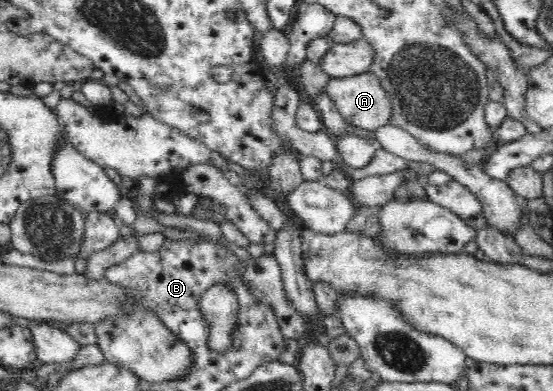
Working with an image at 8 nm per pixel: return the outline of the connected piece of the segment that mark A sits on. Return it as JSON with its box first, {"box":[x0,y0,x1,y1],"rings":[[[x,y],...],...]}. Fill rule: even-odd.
{"box":[325,71,392,131],"rings":[[[370,71],[343,78],[330,78],[325,92],[333,103],[338,114],[351,125],[367,131],[376,131],[384,125],[390,124],[392,117],[391,101],[376,75]]]}

